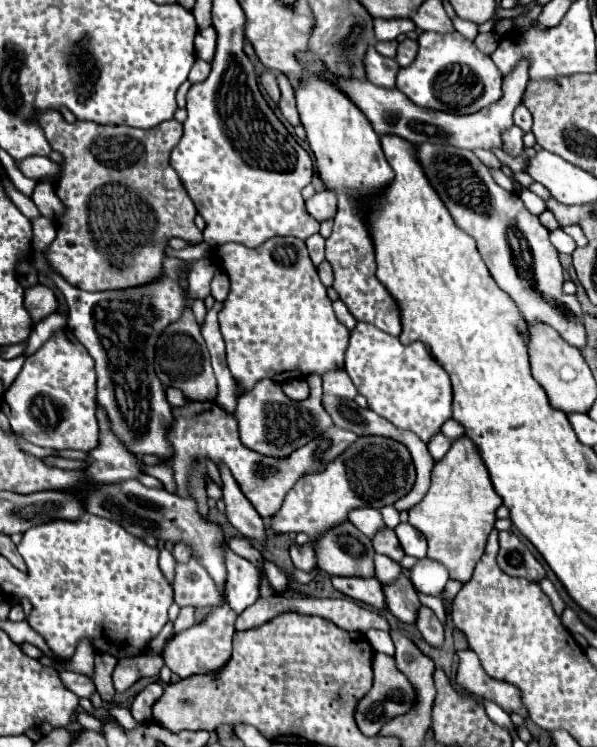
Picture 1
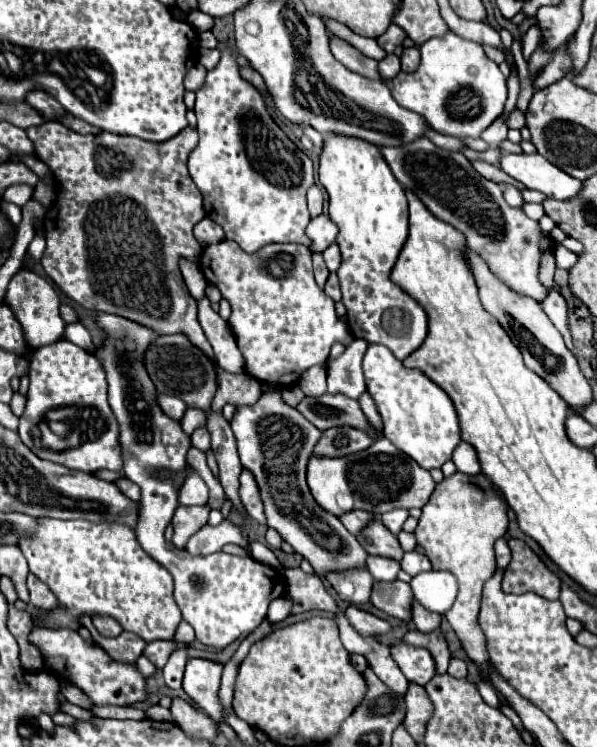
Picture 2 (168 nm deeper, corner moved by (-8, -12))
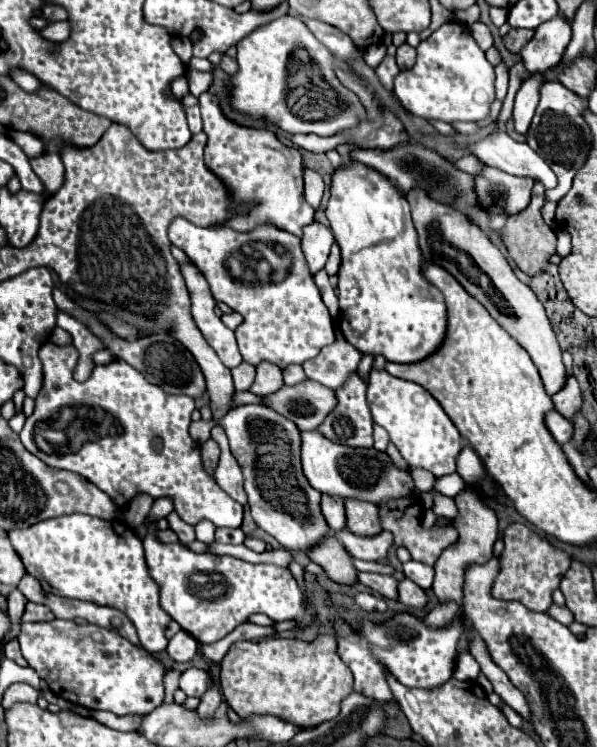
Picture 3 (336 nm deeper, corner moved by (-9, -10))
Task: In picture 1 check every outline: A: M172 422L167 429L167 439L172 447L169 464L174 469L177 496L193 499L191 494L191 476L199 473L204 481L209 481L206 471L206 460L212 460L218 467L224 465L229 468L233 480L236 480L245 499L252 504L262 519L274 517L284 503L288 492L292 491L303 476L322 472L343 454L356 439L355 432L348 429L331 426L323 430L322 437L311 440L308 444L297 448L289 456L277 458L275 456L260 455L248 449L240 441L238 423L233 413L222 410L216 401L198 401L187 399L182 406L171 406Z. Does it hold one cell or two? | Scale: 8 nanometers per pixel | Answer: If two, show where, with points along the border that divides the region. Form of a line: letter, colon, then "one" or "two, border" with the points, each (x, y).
A: one

